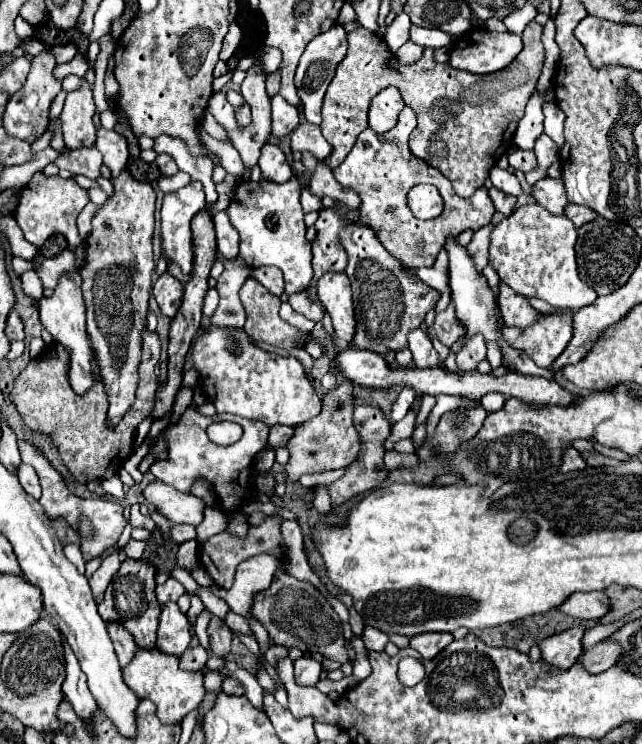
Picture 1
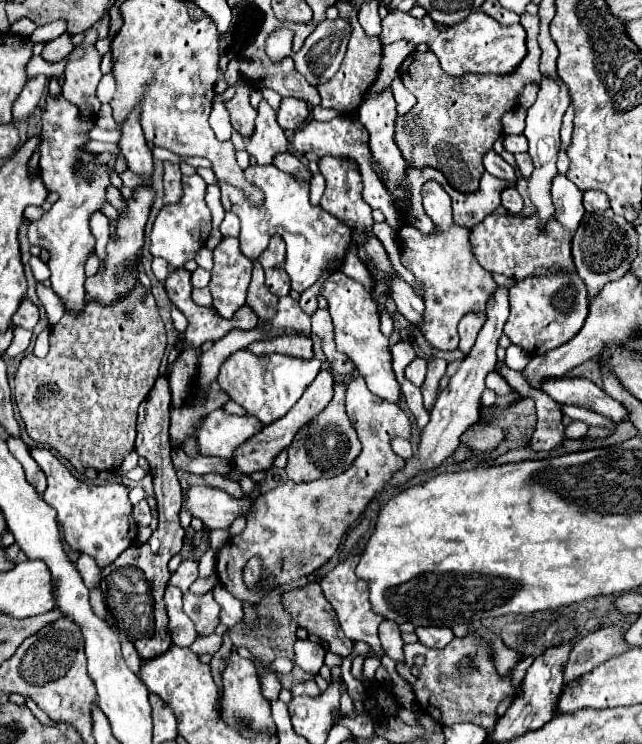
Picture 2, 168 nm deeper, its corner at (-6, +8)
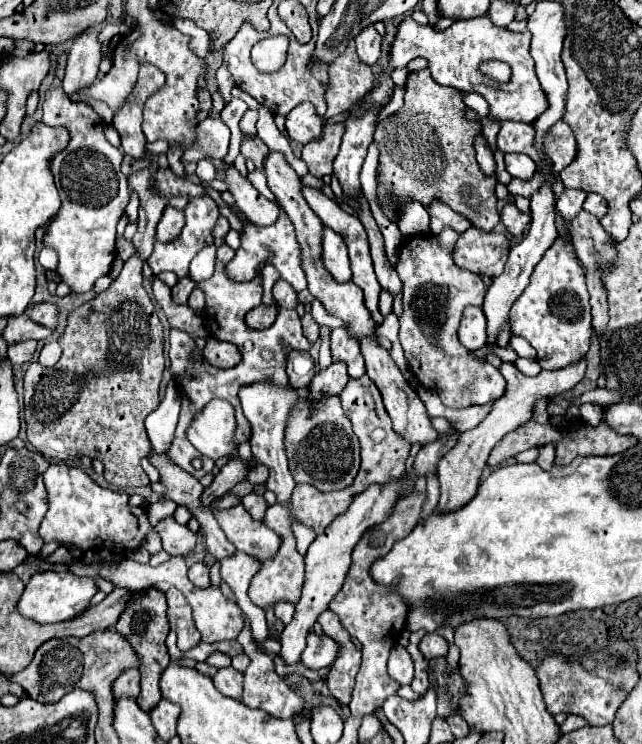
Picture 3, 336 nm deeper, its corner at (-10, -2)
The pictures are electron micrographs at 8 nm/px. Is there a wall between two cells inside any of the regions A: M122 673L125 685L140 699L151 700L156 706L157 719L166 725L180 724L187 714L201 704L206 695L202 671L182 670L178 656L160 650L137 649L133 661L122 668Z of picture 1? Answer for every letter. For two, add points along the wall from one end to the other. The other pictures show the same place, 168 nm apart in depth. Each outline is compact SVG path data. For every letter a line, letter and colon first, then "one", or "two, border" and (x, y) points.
A: one

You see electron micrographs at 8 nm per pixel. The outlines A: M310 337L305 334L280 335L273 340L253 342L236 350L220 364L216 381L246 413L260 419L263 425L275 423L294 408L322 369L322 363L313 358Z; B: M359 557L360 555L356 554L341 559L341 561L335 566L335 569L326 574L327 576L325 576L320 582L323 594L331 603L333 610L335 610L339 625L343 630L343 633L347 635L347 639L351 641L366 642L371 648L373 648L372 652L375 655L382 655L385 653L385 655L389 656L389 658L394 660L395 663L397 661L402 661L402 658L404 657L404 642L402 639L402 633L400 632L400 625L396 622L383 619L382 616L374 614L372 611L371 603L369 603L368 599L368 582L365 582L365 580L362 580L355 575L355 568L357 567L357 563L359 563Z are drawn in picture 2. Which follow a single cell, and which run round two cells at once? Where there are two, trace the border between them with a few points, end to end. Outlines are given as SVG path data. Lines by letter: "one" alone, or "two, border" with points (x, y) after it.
A: two, border (245, 347), (256, 354), (277, 351), (301, 358), (312, 358)
B: two, border (384, 619), (377, 627), (378, 640), (384, 652)

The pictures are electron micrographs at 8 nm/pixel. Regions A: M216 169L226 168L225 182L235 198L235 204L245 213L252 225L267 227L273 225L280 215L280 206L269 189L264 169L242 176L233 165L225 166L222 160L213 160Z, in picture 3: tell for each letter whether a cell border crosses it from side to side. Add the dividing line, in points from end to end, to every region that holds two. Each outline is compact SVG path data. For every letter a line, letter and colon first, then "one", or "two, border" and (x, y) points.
A: two, border (247, 177), (261, 194), (275, 201)

